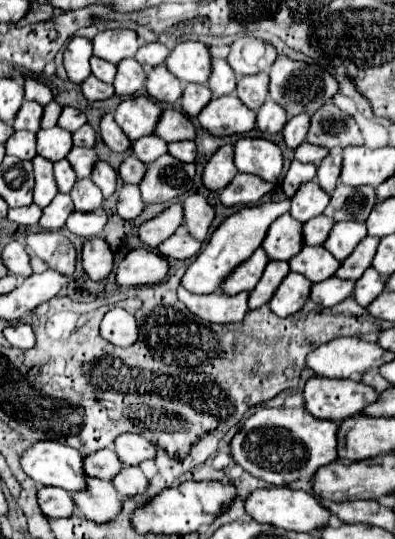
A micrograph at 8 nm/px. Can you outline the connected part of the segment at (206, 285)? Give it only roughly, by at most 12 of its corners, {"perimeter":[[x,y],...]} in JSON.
{"perimeter":[[290,199],[238,209],[180,285],[214,293],[262,243]]}

